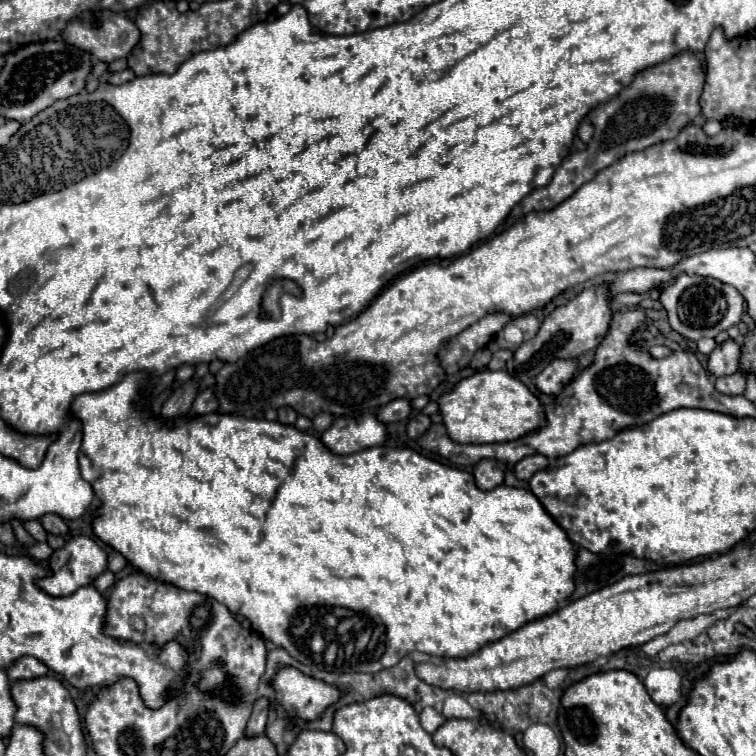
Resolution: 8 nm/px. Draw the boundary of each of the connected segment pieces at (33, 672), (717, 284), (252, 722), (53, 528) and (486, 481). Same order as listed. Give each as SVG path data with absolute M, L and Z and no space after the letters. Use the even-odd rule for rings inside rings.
M22 656L18 658L10 668L6 668L10 682L20 680L20 678L38 678L38 676L46 676L48 674L48 666L44 662L40 662L34 656Z
M680 272L680 276L662 288L660 304L668 312L672 330L688 340L700 340L704 336L714 338L718 332L728 330L728 326L738 324L744 312L744 298L734 286L704 276L688 276L686 272Z
M258 698L254 702L248 726L246 726L246 736L256 736L256 734L264 734L266 722L268 722L268 714L270 714L270 700L268 698Z
M44 514L40 518L40 524L44 526L46 532L52 532L52 534L66 534L68 532L64 520L60 516L56 516L56 514Z
M480 460L474 468L474 478L480 490L492 490L504 482L504 466L498 460Z

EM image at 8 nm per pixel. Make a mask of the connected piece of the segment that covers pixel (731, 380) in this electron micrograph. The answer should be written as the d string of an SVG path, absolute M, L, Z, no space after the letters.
M738 370L734 374L714 378L714 384L716 384L716 390L722 394L742 394L746 388L746 376L744 372Z

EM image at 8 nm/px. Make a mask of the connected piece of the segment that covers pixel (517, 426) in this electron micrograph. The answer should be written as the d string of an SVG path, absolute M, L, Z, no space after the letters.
M482 370L470 378L460 380L452 392L440 398L440 412L444 424L454 442L460 444L490 444L490 442L508 442L536 432L544 424L544 406L542 402L522 384L518 378L508 372Z

